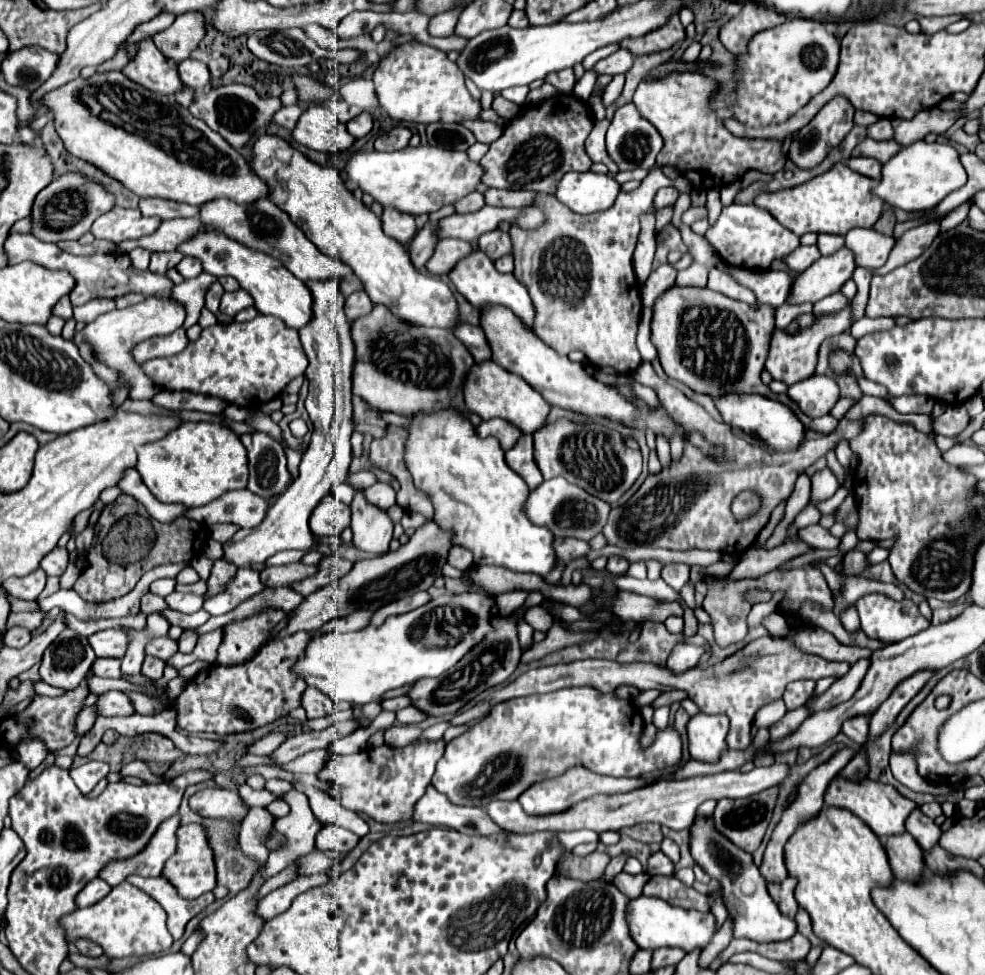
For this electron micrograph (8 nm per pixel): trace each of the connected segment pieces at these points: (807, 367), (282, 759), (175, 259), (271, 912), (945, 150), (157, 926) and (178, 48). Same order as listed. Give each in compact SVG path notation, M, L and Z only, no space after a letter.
M851 306L841 310L837 316L825 316L825 318L817 318L813 328L807 330L799 330L799 334L785 334L783 330L775 330L773 338L771 338L771 348L769 348L769 356L765 362L765 368L769 370L769 374L773 376L773 380L781 380L787 386L793 386L795 382L801 382L805 378L809 378L815 372L815 364L817 364L817 350L819 344L833 334L841 334L851 326Z
M347 720L347 722L341 722L341 724L333 724L331 728L321 730L321 732L299 734L299 736L293 736L293 738L285 740L285 744L281 744L271 756L279 764L285 764L285 762L291 762L291 760L303 756L309 750L329 748L335 740L339 740L343 736L349 736L357 728L359 728L359 722L357 720Z
M155 252L151 254L151 264L149 264L149 270L155 272L155 274L167 274L169 268L175 268L179 262L181 262L183 256L179 256L179 252Z
M327 874L301 876L301 878L297 878L295 882L289 882L289 884L285 884L285 886L281 886L281 888L269 892L269 894L257 904L257 914L267 922L267 920L275 918L277 914L285 912L285 910L291 906L293 898L297 898L299 894L303 894L303 892L319 886L319 884L325 884L325 882L329 882L329 876L327 876Z
M919 140L911 146L905 146L899 154L891 158L891 162L883 164L883 178L873 192L891 206L907 212L919 212L935 208L945 196L965 186L965 182L965 168L959 160L959 152L951 144L927 144Z
M129 882L115 886L103 900L99 900L91 908L79 908L73 914L61 918L69 942L75 942L77 938L89 938L97 942L105 950L105 956L109 958L151 956L169 950L173 938L165 922L167 922L165 910L151 896L147 896L143 890L135 888Z
M199 12L181 14L175 18L175 22L153 36L155 46L159 52L163 52L165 58L171 58L173 62L183 62L189 58L191 50L197 48L197 44L205 36L203 16Z

